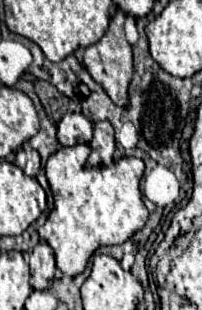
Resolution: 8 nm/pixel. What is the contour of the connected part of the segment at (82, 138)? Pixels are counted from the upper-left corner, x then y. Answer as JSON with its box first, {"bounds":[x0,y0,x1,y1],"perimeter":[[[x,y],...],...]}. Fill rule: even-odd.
{"bounds":[57,114,93,146],"perimeter":[[[65,114],[57,124],[57,140],[63,146],[89,144],[93,136],[93,122],[83,114]]]}

